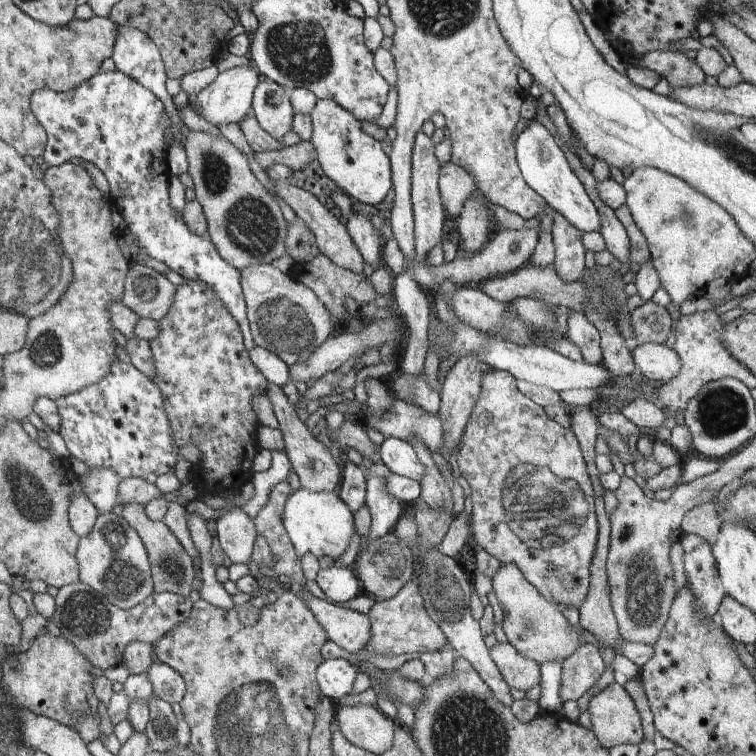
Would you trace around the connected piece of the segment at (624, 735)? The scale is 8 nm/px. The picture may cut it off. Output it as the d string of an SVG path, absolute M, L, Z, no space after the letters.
M618 683L609 684L598 694L591 696L588 710L592 722L592 732L599 740L599 745L610 750L618 745L639 745L643 739L641 716L632 697Z

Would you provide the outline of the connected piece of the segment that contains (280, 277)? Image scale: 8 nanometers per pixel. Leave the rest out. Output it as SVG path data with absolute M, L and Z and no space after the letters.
M271 263L250 265L240 273L256 346L276 353L288 366L308 360L332 332L325 303L305 283L294 281Z

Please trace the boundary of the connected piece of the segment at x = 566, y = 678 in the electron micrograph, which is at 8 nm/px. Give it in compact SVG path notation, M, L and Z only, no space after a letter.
M590 642L581 644L561 664L559 695L563 702L578 700L586 690L594 686L605 668L600 649Z

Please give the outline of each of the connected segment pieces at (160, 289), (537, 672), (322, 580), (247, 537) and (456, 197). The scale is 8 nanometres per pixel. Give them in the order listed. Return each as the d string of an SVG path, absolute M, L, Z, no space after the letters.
M137 261L127 275L122 302L140 318L158 322L172 308L176 289L166 275Z
M496 643L494 648L491 648L493 661L497 663L499 670L502 673L502 678L509 683L510 688L527 691L534 686L541 684L541 666L536 661L524 658L518 651L517 647L510 643Z
M340 563L321 568L315 578L327 598L338 605L352 601L361 594L358 579L354 571Z
M240 507L234 508L217 520L216 536L230 561L247 564L258 536L256 522Z
M452 162L441 165L439 170L439 191L447 216L456 219L466 199L477 190L471 174Z

